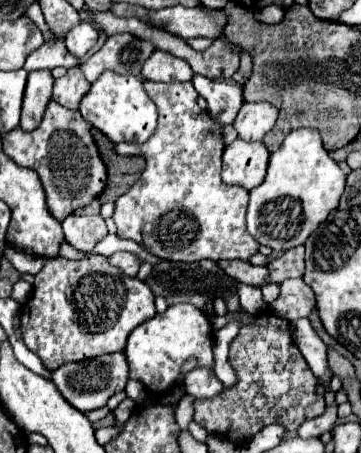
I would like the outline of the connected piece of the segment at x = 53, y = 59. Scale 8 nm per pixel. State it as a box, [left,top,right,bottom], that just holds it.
[26,42,78,72]

